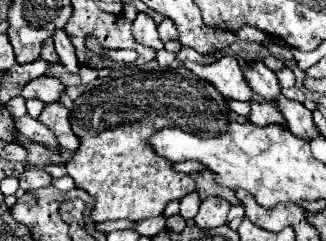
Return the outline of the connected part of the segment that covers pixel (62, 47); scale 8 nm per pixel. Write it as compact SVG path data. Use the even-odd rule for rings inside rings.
M56 30L56 34L52 36L54 40L54 46L56 46L56 52L60 56L60 64L68 70L68 72L78 72L80 64L78 64L78 58L76 58L76 50L70 42L70 38L66 36L64 30Z

